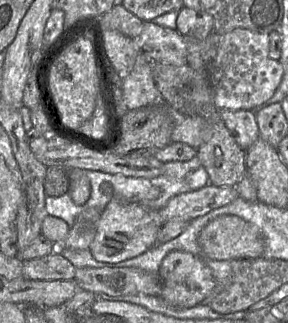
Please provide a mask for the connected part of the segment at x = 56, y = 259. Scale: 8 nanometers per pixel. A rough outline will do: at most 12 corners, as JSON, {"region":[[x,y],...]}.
{"region":[[59,249],[23,261],[24,278],[73,280],[76,270]]}

